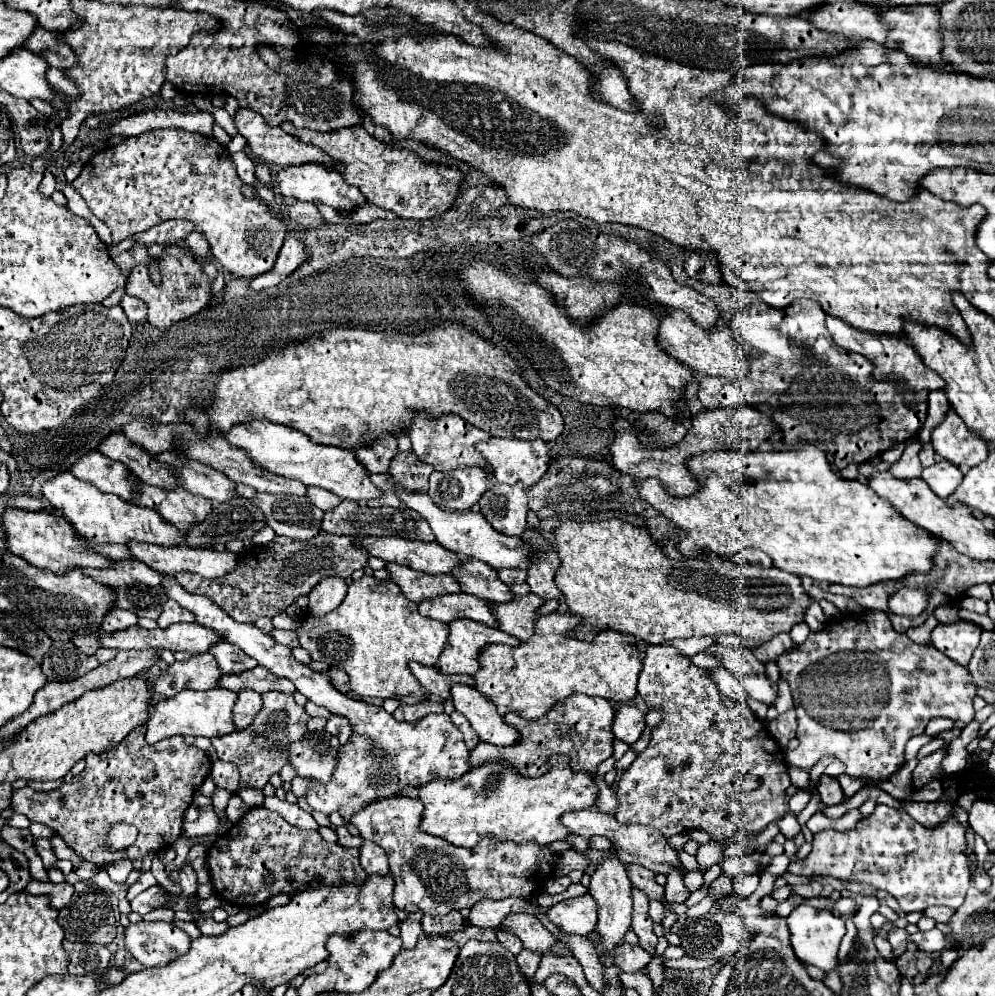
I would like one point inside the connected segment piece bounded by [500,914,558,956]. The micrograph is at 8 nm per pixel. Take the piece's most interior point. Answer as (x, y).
(534, 936)

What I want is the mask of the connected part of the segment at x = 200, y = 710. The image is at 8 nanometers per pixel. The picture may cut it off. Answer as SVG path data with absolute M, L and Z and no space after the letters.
M212 688L212 690L182 690L180 694L158 702L150 708L150 718L148 718L148 734L146 734L146 742L156 744L164 738L170 736L206 736L206 738L216 738L216 736L224 736L234 732L234 724L232 724L232 706L236 702L238 694L226 688Z

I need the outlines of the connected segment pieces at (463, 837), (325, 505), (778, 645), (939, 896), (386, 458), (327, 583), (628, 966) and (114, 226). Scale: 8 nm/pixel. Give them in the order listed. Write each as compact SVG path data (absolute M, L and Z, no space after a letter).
M552 756L550 764L552 768L544 776L526 778L508 762L494 760L474 766L456 782L434 780L420 786L420 802L426 808L422 830L464 848L472 848L488 836L498 842L512 840L516 844L526 840L538 844L566 840L570 832L560 822L562 814L592 808L598 798L598 786L590 772L570 768L570 756Z
M308 488L308 498L324 512L330 512L334 510L338 504L340 504L340 498L322 490L322 488Z
M778 634L778 636L774 636L772 640L768 640L768 642L764 642L762 646L758 646L756 650L754 650L754 656L760 660L760 662L768 662L768 660L774 660L774 658L778 658L780 654L784 654L786 650L790 650L794 644L792 644L792 640L790 640L790 636L788 634Z
M878 804L870 818L860 820L856 828L846 834L834 830L814 834L812 852L804 860L790 862L788 872L796 876L834 876L838 880L872 884L874 888L890 892L902 912L922 912L928 906L958 908L972 884L966 870L964 848L964 828L954 818L938 830L928 830L906 812Z
M386 434L384 438L378 438L372 444L358 448L356 456L372 474L388 474L390 458L394 458L396 452L398 452L396 438Z
M324 578L312 592L310 592L310 604L308 612L316 618L326 616L328 612L336 610L344 596L346 596L346 584L340 578Z
M622 944L614 950L614 964L620 966L622 972L638 972L648 966L650 960L650 954L646 954L646 950L642 950L638 944Z
M152 130L126 138L116 146L108 146L106 150L96 152L90 164L86 164L82 174L72 182L72 186L82 194L90 212L112 230L112 242L122 242L170 218L186 218L196 224L196 230L206 234L212 256L222 264L222 268L240 278L256 278L268 272L278 258L278 250L282 248L286 234L290 232L280 216L272 212L272 208L262 200L244 198L240 192L242 180L234 170L228 148L198 132Z

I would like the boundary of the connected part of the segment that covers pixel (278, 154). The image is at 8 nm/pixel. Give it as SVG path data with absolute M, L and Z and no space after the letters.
M240 108L236 118L234 118L234 124L238 128L238 132L248 140L248 146L250 146L250 152L264 160L264 162L270 162L270 164L278 164L278 166L302 166L306 162L318 162L318 164L324 164L326 168L332 168L336 162L332 158L328 158L326 152L322 152L320 148L312 146L312 144L306 144L302 142L300 138L296 136L290 136L286 134L282 128L274 128L270 126L260 114L256 114L254 110L248 110L248 108Z

